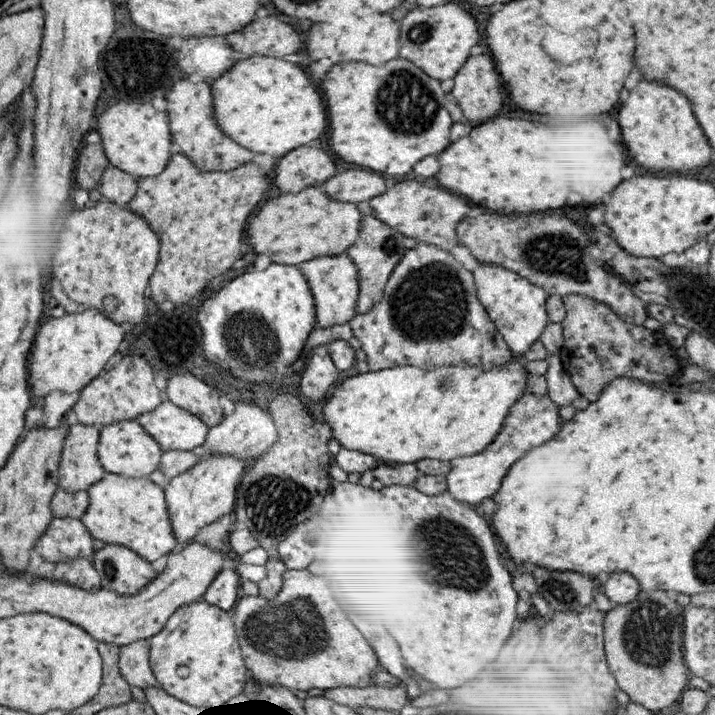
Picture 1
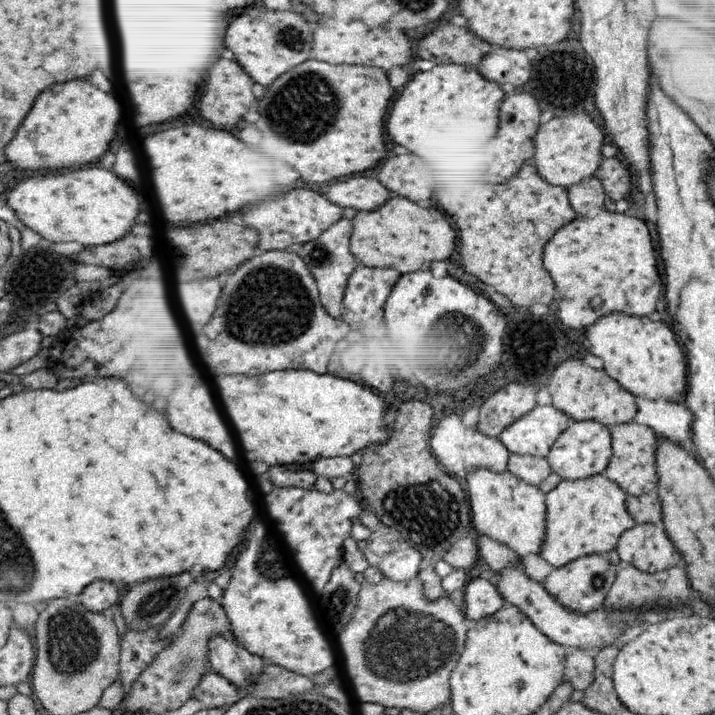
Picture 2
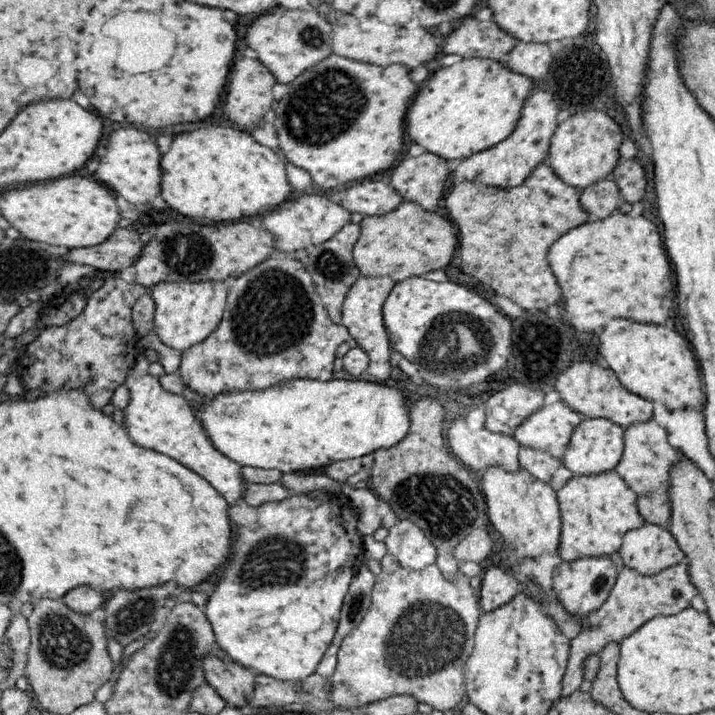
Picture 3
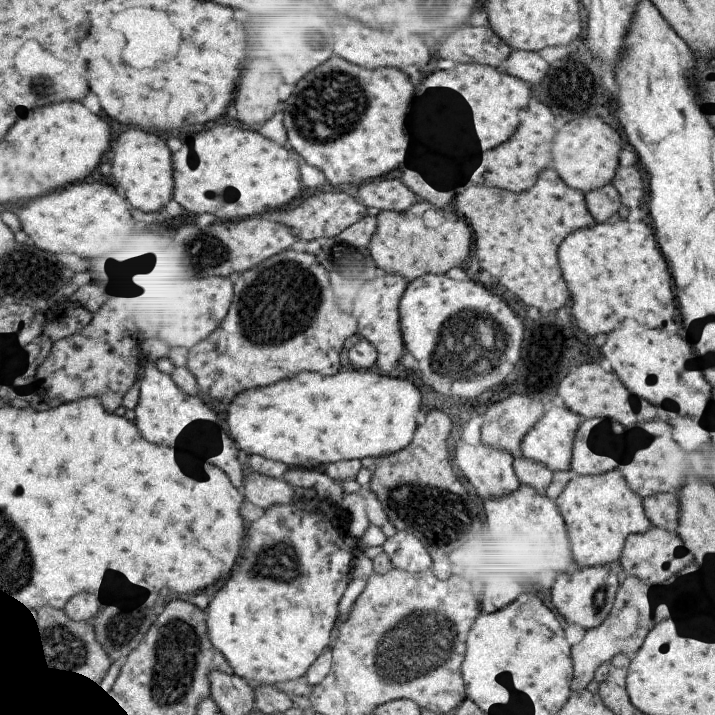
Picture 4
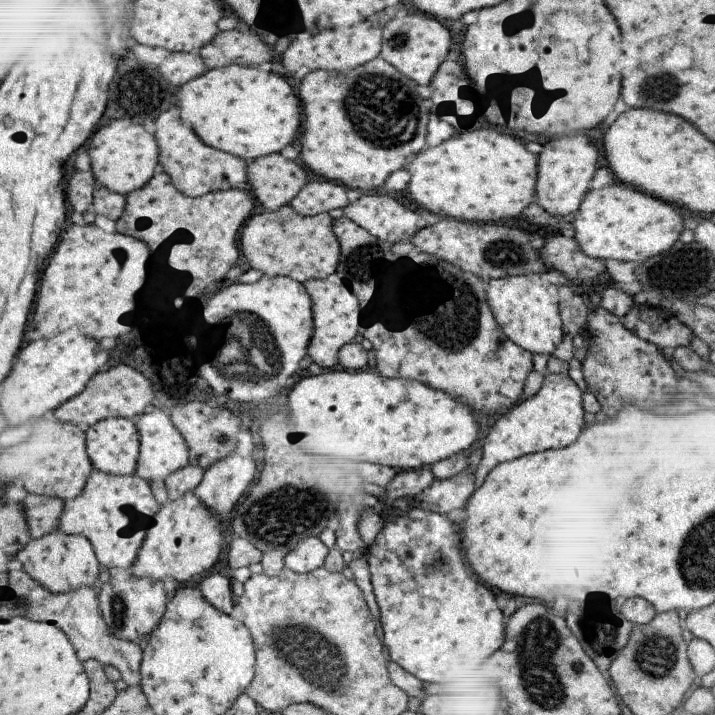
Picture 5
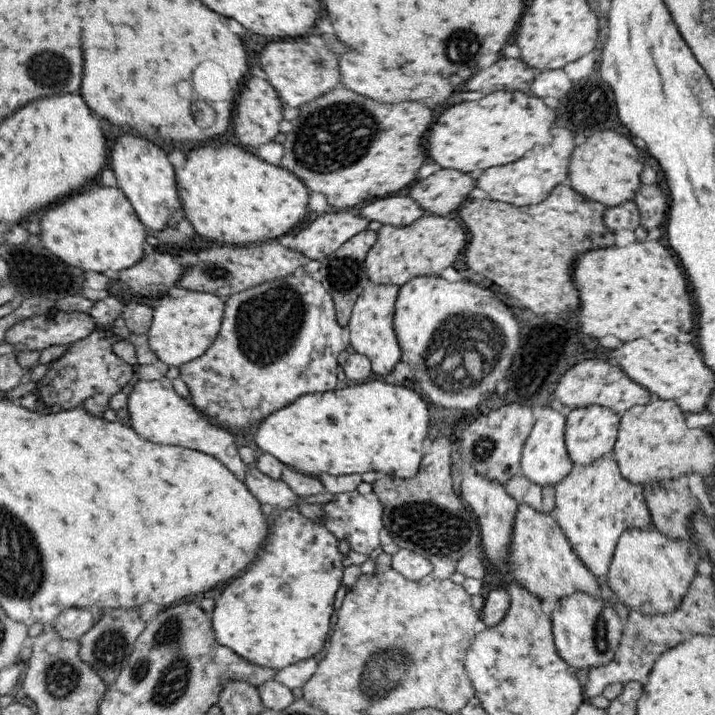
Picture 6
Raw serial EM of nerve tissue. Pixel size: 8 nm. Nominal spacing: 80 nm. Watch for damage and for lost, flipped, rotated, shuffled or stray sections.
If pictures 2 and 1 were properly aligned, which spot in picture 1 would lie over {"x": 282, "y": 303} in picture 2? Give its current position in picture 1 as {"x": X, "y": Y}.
{"x": 420, "y": 298}

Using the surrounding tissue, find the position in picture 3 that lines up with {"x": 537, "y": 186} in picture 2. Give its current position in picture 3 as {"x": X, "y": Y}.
{"x": 546, "y": 183}

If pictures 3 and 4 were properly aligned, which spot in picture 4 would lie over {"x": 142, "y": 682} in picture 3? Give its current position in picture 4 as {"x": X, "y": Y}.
{"x": 141, "y": 685}

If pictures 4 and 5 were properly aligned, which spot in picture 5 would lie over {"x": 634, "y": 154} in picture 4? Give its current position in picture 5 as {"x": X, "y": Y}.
{"x": 80, "y": 154}

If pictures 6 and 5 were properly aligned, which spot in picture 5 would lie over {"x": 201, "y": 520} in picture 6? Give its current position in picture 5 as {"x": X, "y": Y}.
{"x": 517, "y": 528}

